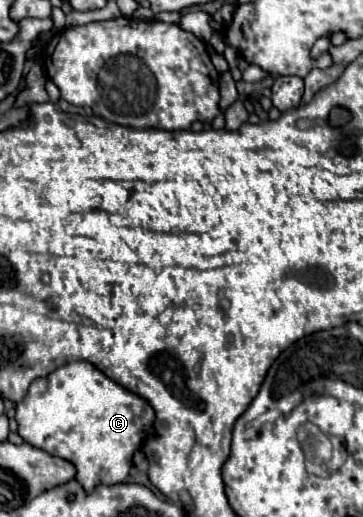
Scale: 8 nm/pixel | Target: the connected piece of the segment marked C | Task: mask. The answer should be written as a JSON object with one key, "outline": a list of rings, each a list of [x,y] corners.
{"outline":[[[76,361],[32,383],[28,395],[16,405],[20,437],[36,449],[62,457],[76,465],[78,483],[84,491],[96,485],[122,483],[132,467],[132,453],[150,435],[152,407],[108,379],[92,363]]]}

